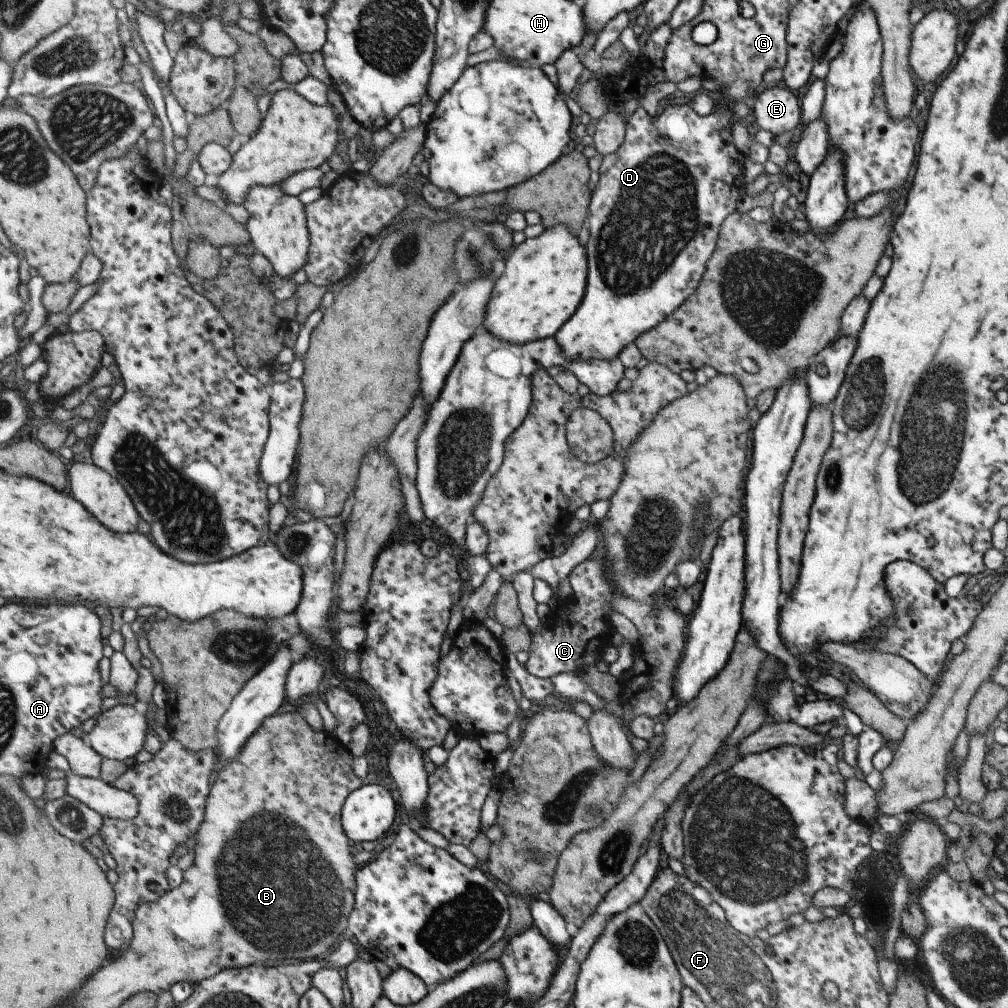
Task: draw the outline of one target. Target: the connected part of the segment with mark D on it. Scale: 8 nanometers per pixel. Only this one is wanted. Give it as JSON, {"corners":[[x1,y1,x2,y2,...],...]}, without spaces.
{"corners":[[719,95,717,101,715,109,707,116,697,115,690,105,668,106,666,102,659,102,657,107,661,108,661,111,655,121,652,119,653,115,651,113,638,106,625,123,624,139,619,148,611,154,602,156,602,163,598,169,599,178,595,191,591,195,591,220,587,220,587,272,591,272,591,276,586,276,587,296,583,296,582,306,578,308,578,311,560,328,557,336,555,336,567,357,575,360,614,359,623,347,629,346,639,335,657,326,688,296,691,296,691,293,695,292,696,286,701,280,705,263,714,251,719,227,723,219,735,211,737,201,744,196,746,185,743,173,741,173,745,157,737,151,731,137,731,126,733,126,733,118,730,113,731,102,723,95]]}

